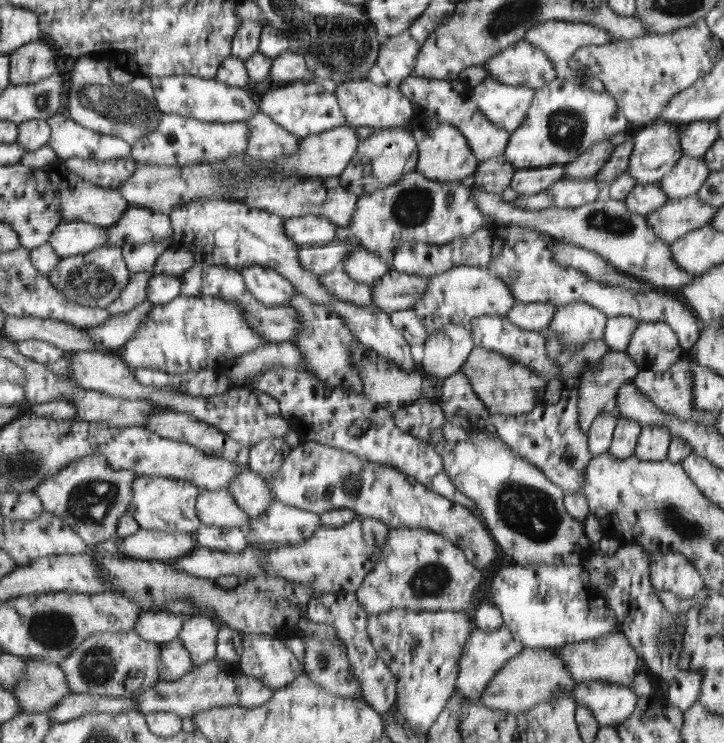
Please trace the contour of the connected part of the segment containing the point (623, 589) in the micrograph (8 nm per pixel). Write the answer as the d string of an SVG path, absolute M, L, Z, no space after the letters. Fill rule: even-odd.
M625 542L614 557L607 561L588 558L583 562L585 570L590 574L591 585L596 589L608 588L606 598L609 598L611 608L620 619L624 636L632 644L634 651L645 660L650 672L664 678L668 683L667 700L672 706L686 714L688 708L700 698L702 689L702 672L698 670L682 670L679 655L687 626L680 616L671 615L653 591L650 581L649 553L638 544ZM606 573L614 576L614 585L606 586Z

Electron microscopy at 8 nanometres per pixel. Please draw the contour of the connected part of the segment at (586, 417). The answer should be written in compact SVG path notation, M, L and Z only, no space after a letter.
M612 350L604 354L594 367L584 371L584 375L577 384L578 423L580 423L580 429L584 433L588 432L590 425L593 424L600 413L600 409L616 398L618 389L626 383L634 382L634 377L638 376L640 372L641 368L626 352Z

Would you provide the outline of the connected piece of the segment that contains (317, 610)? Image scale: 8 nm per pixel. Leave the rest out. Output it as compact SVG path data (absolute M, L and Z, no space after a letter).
M325 593L320 597L314 597L310 601L306 612L306 618L318 624L330 624L335 628L337 636L343 641L348 652L350 668L354 678L360 684L361 701L373 707L380 716L395 708L398 680L375 651L369 638L368 626L371 614L365 610L360 600L354 593Z

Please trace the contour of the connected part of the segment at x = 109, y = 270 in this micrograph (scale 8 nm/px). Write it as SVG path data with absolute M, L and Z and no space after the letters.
M96 247L82 255L61 258L56 269L48 273L50 281L69 301L82 306L106 309L121 296L132 280L128 264L122 260L122 247Z

